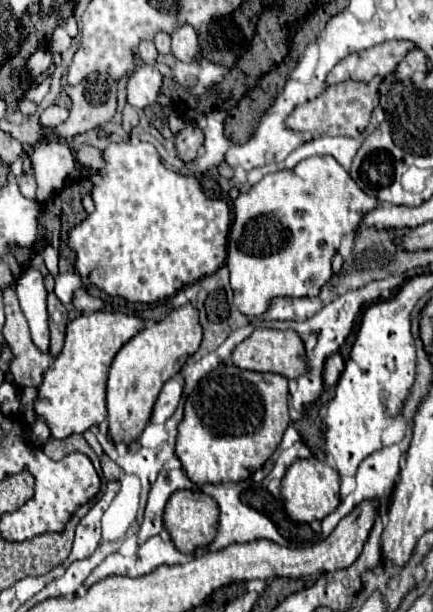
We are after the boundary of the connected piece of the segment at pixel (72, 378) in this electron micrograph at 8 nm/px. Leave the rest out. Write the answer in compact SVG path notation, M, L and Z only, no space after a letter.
M106 310L76 316L68 324L62 354L46 370L34 404L36 414L48 422L54 438L62 440L74 432L82 434L90 426L106 420L106 380L110 364L118 350L144 326L146 322L138 316Z

